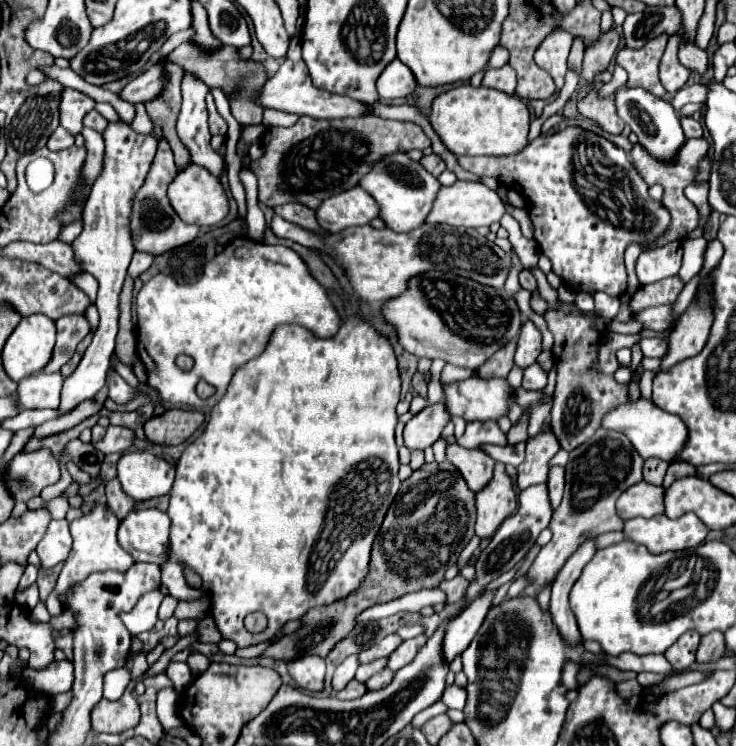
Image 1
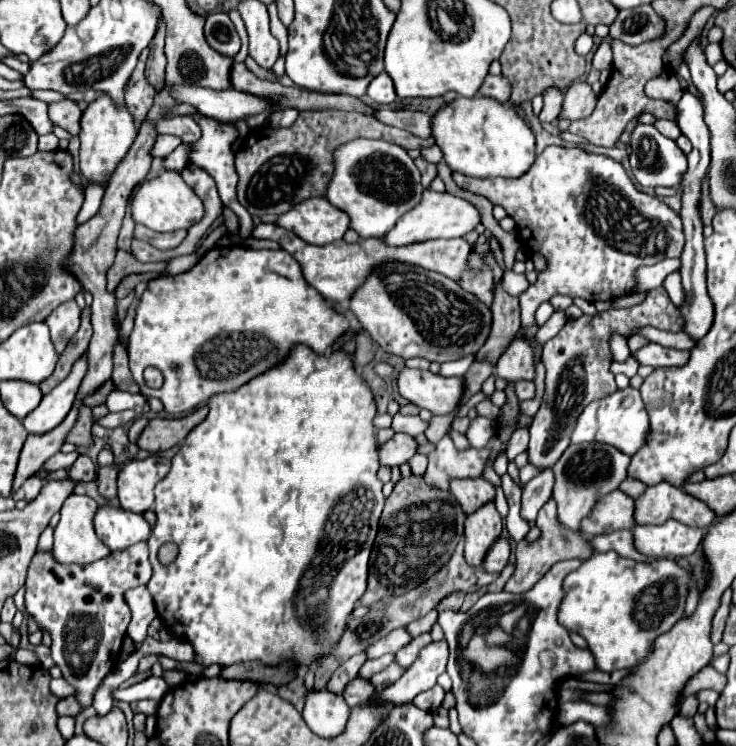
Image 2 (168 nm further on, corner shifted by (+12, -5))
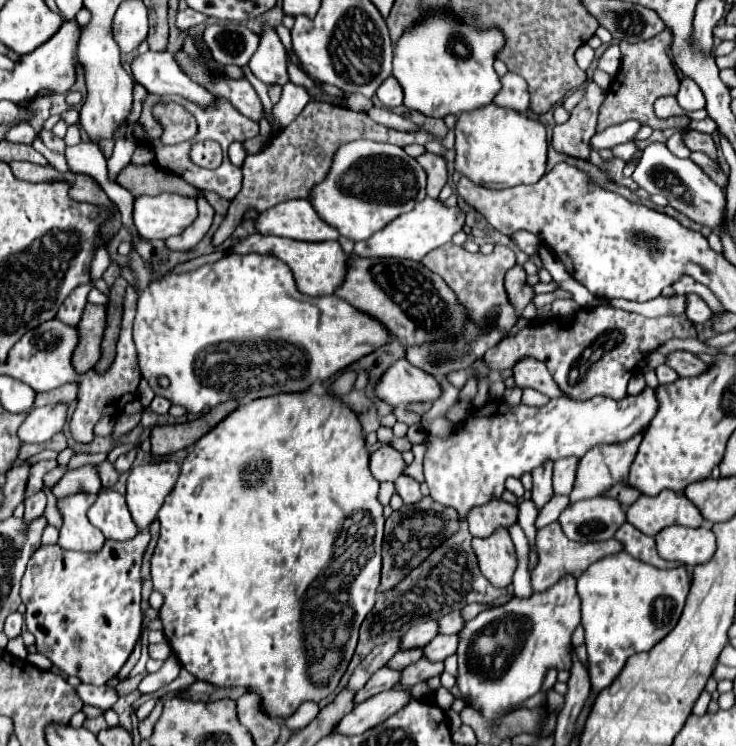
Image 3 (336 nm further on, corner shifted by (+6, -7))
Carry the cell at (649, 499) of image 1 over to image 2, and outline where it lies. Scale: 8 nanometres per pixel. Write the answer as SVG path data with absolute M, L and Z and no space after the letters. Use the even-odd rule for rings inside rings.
M618 489L600 497L592 513L580 523L580 531L588 537L630 527L634 527L634 499Z

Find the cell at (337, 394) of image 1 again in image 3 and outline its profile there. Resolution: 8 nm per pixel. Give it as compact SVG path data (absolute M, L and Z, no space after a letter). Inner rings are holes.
M306 389L306 393L278 393L272 397L254 399L246 405L238 405L222 419L222 423L218 423L192 445L190 453L182 463L180 477L174 489L168 493L162 509L158 511L160 539L152 555L154 589L164 595L164 603L160 609L164 635L186 671L196 675L196 679L210 681L218 687L250 687L252 693L258 693L262 697L262 705L266 713L270 713L270 717L290 717L302 701L320 701L336 689L356 649L358 629L364 617L374 607L374 597L380 585L384 507L378 501L378 481L374 481L370 473L368 459L370 451L356 411L332 393L324 393L322 397L318 397L310 389Z

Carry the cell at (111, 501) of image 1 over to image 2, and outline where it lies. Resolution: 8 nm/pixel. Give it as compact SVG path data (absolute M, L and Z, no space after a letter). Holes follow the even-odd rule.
M106 465L98 469L98 491L108 501L116 497L116 477L118 477L116 465Z

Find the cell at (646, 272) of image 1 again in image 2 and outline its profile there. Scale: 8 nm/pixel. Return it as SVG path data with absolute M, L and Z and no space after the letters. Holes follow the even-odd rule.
M664 259L656 265L650 267L640 267L640 271L636 273L638 279L638 291L650 291L656 289L664 283L664 279L680 269L680 259Z

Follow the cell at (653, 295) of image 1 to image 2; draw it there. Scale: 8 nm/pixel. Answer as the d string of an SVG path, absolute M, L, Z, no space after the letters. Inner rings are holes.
M664 287L652 289L644 303L628 307L628 309L610 309L598 315L582 315L578 319L568 319L560 333L544 343L544 365L546 365L546 391L540 411L534 417L530 427L530 443L528 443L528 463L536 469L554 467L560 455L568 447L568 439L572 435L572 427L584 405L594 399L602 399L604 395L612 395L618 387L614 383L614 375L610 365L614 361L610 351L610 337L614 333L622 337L632 337L640 327L656 327L662 331L682 331L684 319L678 307L668 299Z

